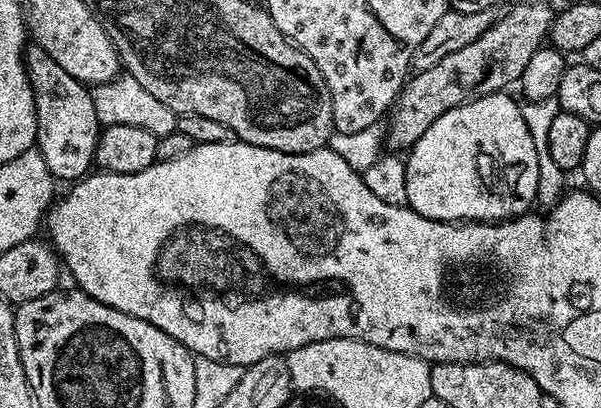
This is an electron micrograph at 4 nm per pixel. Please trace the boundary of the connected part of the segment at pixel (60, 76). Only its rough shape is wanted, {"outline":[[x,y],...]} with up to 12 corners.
{"outline":[[38,44],[26,47],[34,133],[56,180],[92,169],[92,91]]}

